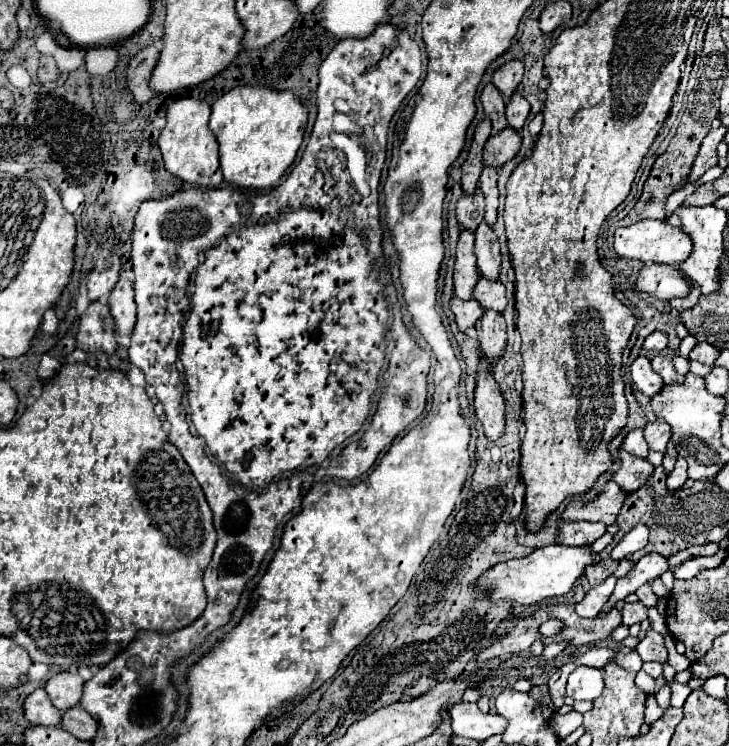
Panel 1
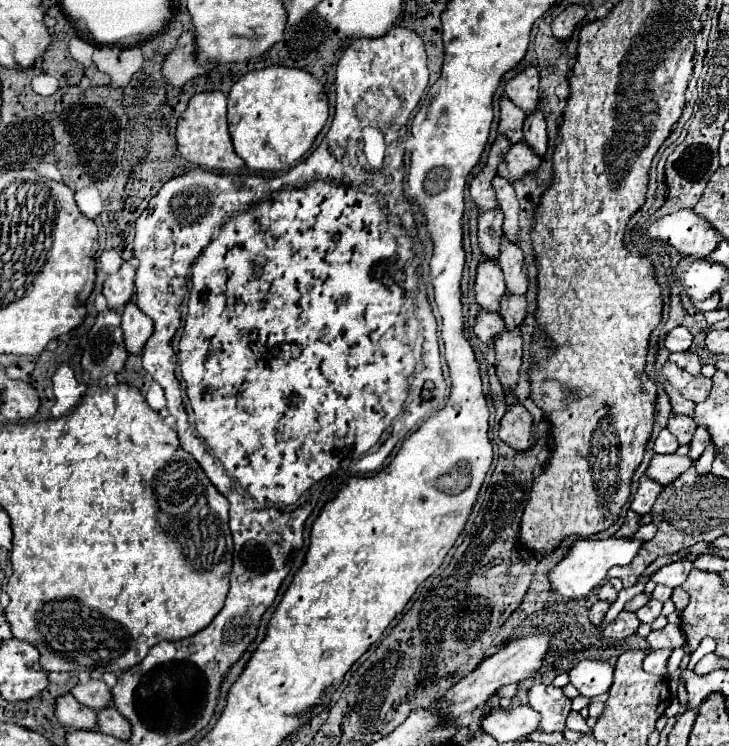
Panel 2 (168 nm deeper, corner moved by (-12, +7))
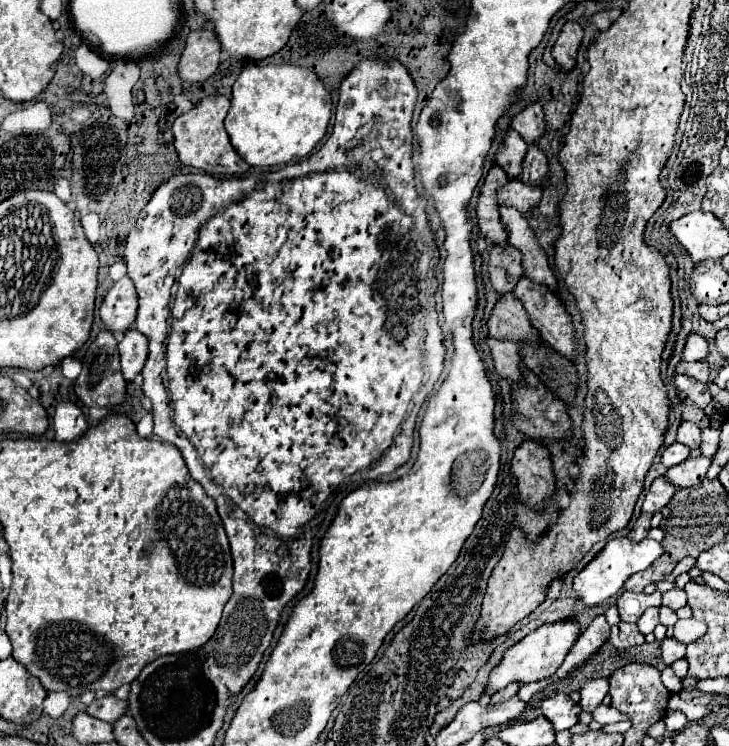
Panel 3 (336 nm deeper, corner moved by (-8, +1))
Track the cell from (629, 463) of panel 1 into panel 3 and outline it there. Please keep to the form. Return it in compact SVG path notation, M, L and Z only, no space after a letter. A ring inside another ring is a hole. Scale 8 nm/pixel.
M696 457L696 459L688 459L672 469L668 469L668 473L664 477L668 477L668 481L672 481L676 487L696 487L704 481L708 467L712 465L712 457Z

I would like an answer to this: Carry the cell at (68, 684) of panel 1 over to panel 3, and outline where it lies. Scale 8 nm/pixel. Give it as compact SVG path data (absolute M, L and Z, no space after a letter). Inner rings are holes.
M104 695L100 699L94 699L94 703L86 709L92 717L98 717L106 723L116 723L126 713L128 701L120 701L114 695Z

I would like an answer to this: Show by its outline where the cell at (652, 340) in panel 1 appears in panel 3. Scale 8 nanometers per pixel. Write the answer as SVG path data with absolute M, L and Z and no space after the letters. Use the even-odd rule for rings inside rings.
M692 333L686 341L686 349L684 349L684 361L702 361L708 357L708 341L696 333Z

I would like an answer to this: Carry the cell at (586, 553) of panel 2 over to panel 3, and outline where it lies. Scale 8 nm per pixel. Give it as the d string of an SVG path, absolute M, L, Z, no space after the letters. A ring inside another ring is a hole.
M616 537L612 541L606 543L606 547L600 551L600 555L596 555L576 577L574 577L574 591L580 595L580 599L588 605L588 607L596 607L600 603L604 603L606 599L614 597L622 587L624 581L638 573L648 569L660 555L664 555L664 549L658 541L654 539L644 539L640 543L630 541L628 537Z

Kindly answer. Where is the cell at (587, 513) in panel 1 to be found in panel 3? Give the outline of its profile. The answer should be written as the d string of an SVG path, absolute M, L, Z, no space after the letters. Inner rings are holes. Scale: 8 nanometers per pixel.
M658 477L652 483L652 487L644 499L642 511L648 511L648 513L660 511L664 505L668 505L668 501L674 497L674 493L676 493L676 487L666 477Z

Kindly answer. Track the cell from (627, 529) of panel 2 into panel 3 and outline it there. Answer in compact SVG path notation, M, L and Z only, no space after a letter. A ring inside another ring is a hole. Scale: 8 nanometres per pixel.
M642 513L642 515L638 517L634 529L628 533L628 539L632 539L632 541L642 541L642 539L646 539L646 535L648 535L648 531L650 531L650 519L652 519L650 513Z

